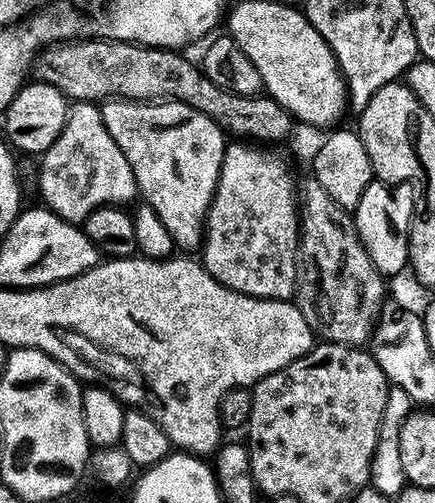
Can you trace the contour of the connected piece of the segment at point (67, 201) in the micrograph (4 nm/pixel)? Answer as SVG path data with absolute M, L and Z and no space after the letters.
M74 103L69 110L69 121L55 146L40 157L41 177L37 184L41 187L41 196L44 207L66 220L69 224L76 225L79 218L84 218L96 208L106 206L129 206L134 199L138 199L137 183L135 174L131 170L131 162L127 162L127 154L119 150L119 142L111 138L107 126L103 122L101 108L96 103Z

